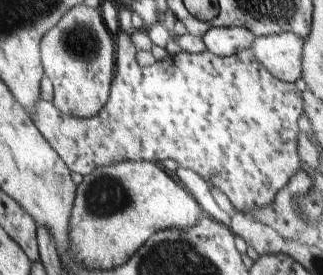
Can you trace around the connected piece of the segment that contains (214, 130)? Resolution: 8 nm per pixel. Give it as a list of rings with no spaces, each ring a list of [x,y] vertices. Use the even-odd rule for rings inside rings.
[[[119,31],[117,37],[117,65],[115,81],[111,85],[111,94],[105,107],[91,118],[78,118],[70,114],[63,114],[53,102],[46,101],[44,98],[37,101],[37,112],[31,115],[35,120],[38,129],[41,129],[42,135],[51,143],[53,148],[62,156],[62,159],[69,165],[71,171],[77,172],[82,176],[88,176],[95,168],[116,165],[125,161],[164,161],[168,157],[177,161],[179,167],[190,168],[199,173],[210,185],[220,189],[232,203],[237,211],[252,213],[254,208],[263,208],[276,201],[277,193],[292,179],[292,175],[300,169],[299,151],[297,148],[297,139],[301,132],[298,128],[300,115],[305,113],[305,101],[303,93],[296,87],[295,82],[285,82],[278,76],[275,76],[259,59],[253,49],[241,51],[239,54],[220,57],[210,50],[199,54],[190,52],[180,52],[179,54],[168,55],[163,61],[156,62],[152,67],[140,67],[137,62],[137,52],[129,41],[130,34]]]

